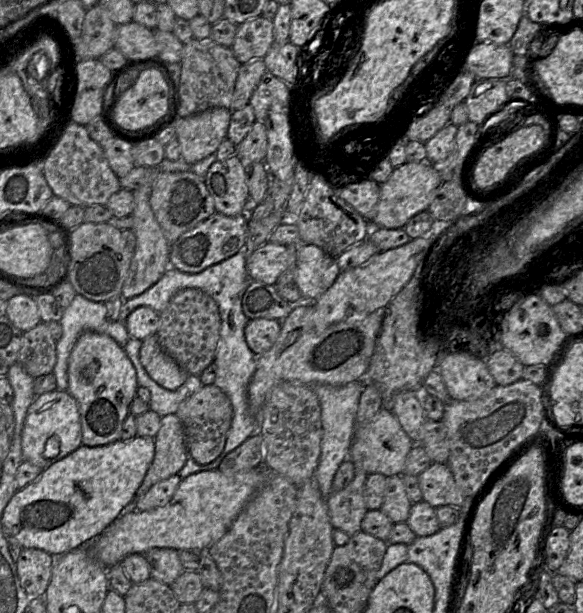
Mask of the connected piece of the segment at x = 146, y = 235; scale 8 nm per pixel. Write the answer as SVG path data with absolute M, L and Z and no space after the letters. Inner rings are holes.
M143 185L133 191L135 207L132 212L132 230L136 236L136 246L133 251L126 279L121 290L123 300L133 298L145 292L154 285L170 267L170 244L167 241L158 221L155 219L149 199L152 185Z

